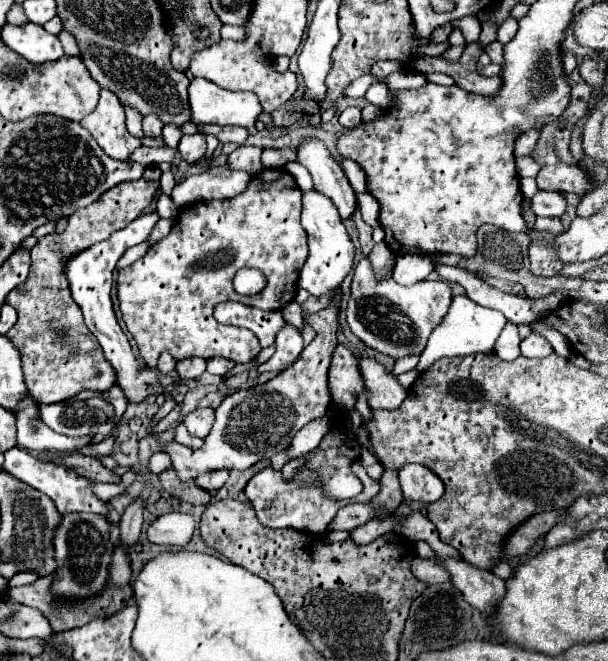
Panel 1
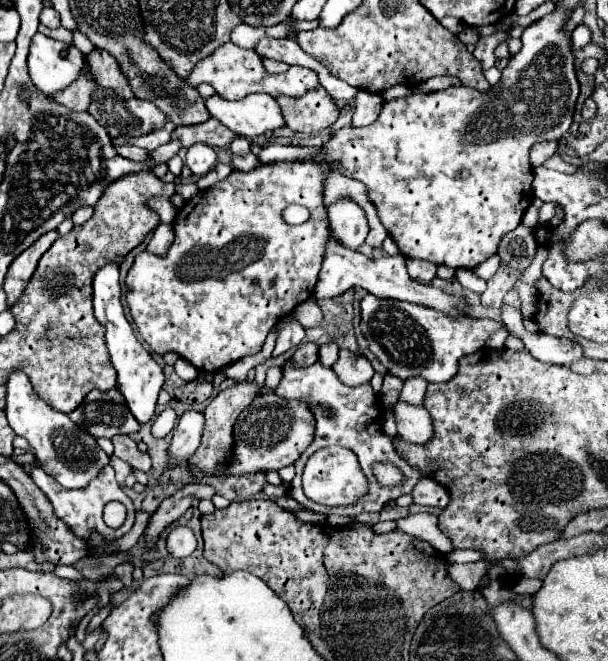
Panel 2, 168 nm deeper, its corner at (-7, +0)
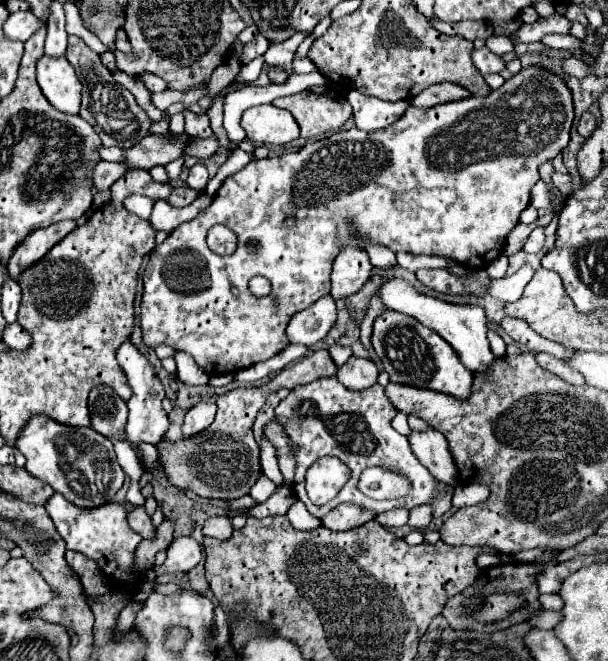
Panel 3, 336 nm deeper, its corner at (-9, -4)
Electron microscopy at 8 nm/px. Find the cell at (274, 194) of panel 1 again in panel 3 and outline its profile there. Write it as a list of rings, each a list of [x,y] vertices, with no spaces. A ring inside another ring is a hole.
[[[528,66],[528,68],[522,68],[518,74],[514,74],[510,80],[506,80],[500,88],[492,90],[484,98],[470,96],[470,98],[464,98],[464,100],[438,104],[438,106],[432,106],[428,110],[410,106],[392,126],[386,126],[384,130],[374,130],[374,132],[362,132],[358,128],[340,130],[340,132],[332,134],[330,138],[314,140],[314,142],[310,140],[296,152],[284,152],[280,156],[270,156],[270,158],[264,158],[264,160],[250,162],[248,166],[244,166],[240,172],[230,176],[220,186],[220,190],[216,192],[212,204],[206,210],[202,210],[196,218],[180,224],[176,230],[170,232],[170,236],[160,246],[156,246],[150,252],[150,260],[148,260],[148,266],[146,266],[144,276],[142,276],[144,292],[142,292],[142,304],[140,304],[140,326],[142,326],[144,344],[148,348],[156,348],[158,344],[166,344],[166,346],[172,346],[174,350],[182,350],[182,352],[190,354],[196,360],[196,364],[208,376],[232,374],[236,370],[248,368],[250,364],[256,364],[256,362],[262,362],[262,360],[268,360],[268,358],[276,356],[288,344],[288,340],[284,338],[284,326],[288,324],[288,320],[296,312],[312,306],[318,298],[330,294],[332,258],[336,258],[336,254],[340,252],[340,246],[344,246],[344,242],[352,242],[352,244],[360,246],[360,242],[356,240],[356,234],[348,226],[350,220],[346,220],[346,218],[352,218],[352,222],[356,224],[356,230],[360,234],[372,238],[374,242],[380,242],[380,244],[388,246],[392,252],[444,256],[444,258],[450,258],[450,260],[462,264],[468,270],[486,268],[494,258],[498,258],[502,254],[502,250],[504,250],[502,244],[504,244],[506,236],[510,234],[512,226],[518,224],[518,218],[520,218],[522,210],[528,206],[530,190],[540,180],[538,166],[546,160],[552,160],[558,152],[562,152],[568,146],[572,120],[574,120],[574,102],[572,102],[572,92],[566,86],[564,78],[550,72],[550,70],[546,70],[544,66]],[[288,214],[294,214],[298,218],[294,228],[284,228],[284,224],[282,224],[282,220]],[[214,224],[222,224],[222,226],[230,228],[236,234],[238,248],[236,248],[234,254],[218,256],[216,252],[208,250],[206,234]],[[252,276],[268,278],[270,284],[272,284],[272,292],[264,298],[256,298],[254,294],[250,294],[248,280]]]

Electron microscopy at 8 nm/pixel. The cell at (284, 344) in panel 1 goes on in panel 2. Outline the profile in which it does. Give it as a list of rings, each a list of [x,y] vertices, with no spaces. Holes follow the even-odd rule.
[[[286,362],[282,366],[282,382],[276,390],[276,394],[280,398],[286,398],[286,400],[300,400],[304,404],[308,404],[310,412],[314,414],[314,420],[316,420],[316,430],[314,430],[314,440],[310,444],[310,448],[306,448],[306,452],[298,458],[298,462],[294,464],[296,466],[296,476],[292,480],[292,496],[294,500],[306,508],[306,510],[312,510],[316,514],[346,514],[346,516],[358,516],[362,512],[380,512],[388,502],[396,500],[398,496],[402,494],[412,494],[414,486],[418,484],[418,480],[424,478],[424,474],[420,470],[414,470],[414,466],[410,466],[406,462],[406,458],[402,458],[398,452],[396,452],[396,444],[394,444],[394,438],[388,436],[384,430],[382,430],[382,416],[384,416],[384,408],[382,408],[382,402],[378,398],[378,394],[372,390],[372,384],[366,382],[362,386],[356,386],[356,388],[350,388],[346,384],[342,384],[338,380],[338,376],[334,374],[332,368],[326,368],[322,366],[320,362],[316,362],[314,366],[308,366],[308,368],[294,368],[290,362]],[[330,444],[338,444],[342,448],[348,448],[356,454],[360,466],[362,466],[362,472],[366,474],[368,478],[368,492],[354,504],[350,506],[336,506],[336,508],[326,508],[322,504],[316,504],[312,500],[306,498],[304,490],[302,490],[302,470],[304,470],[304,464],[306,460],[314,454],[314,450],[318,448],[324,448],[324,446],[330,446]],[[376,460],[390,460],[394,462],[400,470],[404,470],[406,474],[406,482],[404,486],[400,486],[398,490],[380,490],[376,478],[372,476],[372,464]]]

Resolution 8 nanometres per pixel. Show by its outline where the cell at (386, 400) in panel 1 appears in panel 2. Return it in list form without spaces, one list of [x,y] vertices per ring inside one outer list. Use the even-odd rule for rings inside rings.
[[[398,402],[394,406],[396,412],[396,424],[398,424],[398,436],[404,438],[404,442],[422,446],[428,444],[434,436],[430,414],[424,408],[410,406],[404,402]]]

